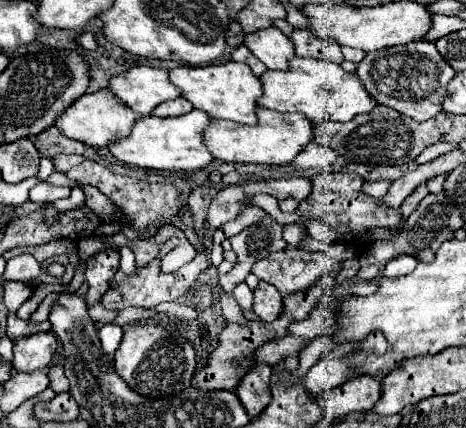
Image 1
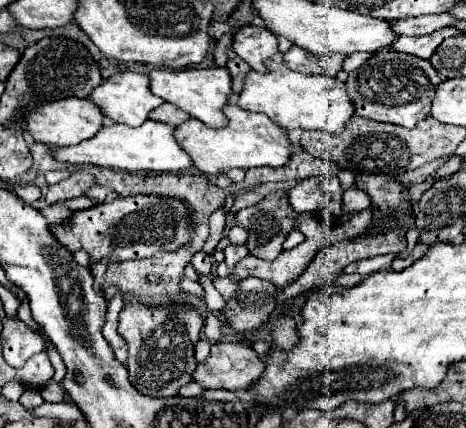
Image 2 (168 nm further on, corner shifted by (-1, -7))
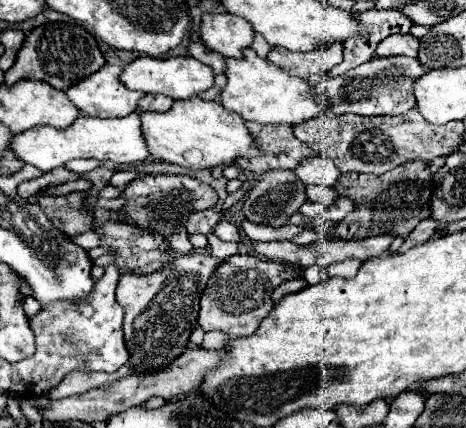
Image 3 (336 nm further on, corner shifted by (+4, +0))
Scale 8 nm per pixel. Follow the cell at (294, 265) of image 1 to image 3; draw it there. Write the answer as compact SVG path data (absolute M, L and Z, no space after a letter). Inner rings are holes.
M184 254L154 274L122 274L118 282L118 304L124 308L124 338L130 352L128 368L132 374L158 372L186 350L188 338L196 326L200 296L212 272L222 264L210 254Z

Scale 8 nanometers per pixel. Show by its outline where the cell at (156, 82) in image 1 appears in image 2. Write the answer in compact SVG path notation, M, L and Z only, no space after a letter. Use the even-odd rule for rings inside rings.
M123 71L123 73L115 73L109 79L105 79L99 87L95 87L95 91L89 95L89 99L93 103L97 103L97 107L101 109L101 113L111 119L113 123L123 123L129 127L139 127L141 123L147 121L147 115L157 109L157 105L163 103L161 97L153 95L149 91L149 79L147 75L139 75L133 71Z

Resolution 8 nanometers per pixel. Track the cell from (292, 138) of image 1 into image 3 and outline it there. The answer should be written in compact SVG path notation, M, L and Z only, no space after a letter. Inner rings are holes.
M178 100L168 112L140 112L142 132L150 154L158 160L178 164L190 170L212 170L216 166L234 164L238 158L260 156L260 146L240 114L224 110L218 100Z

